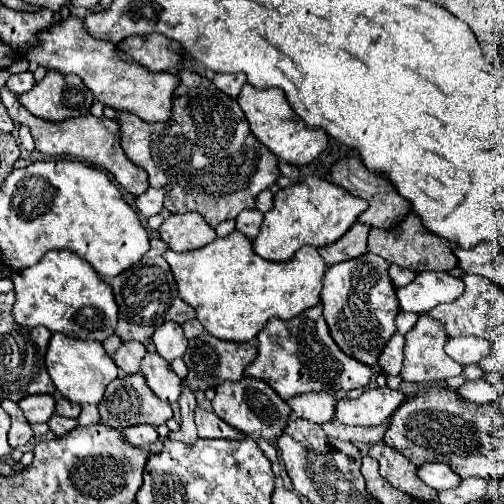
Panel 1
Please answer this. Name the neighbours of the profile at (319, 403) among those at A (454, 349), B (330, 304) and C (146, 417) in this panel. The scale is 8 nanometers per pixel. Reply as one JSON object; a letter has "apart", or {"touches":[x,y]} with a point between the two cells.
{"A":"apart","B":"apart","C":"apart"}

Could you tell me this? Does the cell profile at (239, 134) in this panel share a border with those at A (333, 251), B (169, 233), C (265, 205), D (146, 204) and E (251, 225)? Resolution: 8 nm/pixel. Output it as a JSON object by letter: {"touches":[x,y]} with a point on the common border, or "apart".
{"A":"apart","B":{"touches":[198,213]},"C":{"touches":[257,195]},"D":{"touches":[161,190]},"E":{"touches":[244,210]}}

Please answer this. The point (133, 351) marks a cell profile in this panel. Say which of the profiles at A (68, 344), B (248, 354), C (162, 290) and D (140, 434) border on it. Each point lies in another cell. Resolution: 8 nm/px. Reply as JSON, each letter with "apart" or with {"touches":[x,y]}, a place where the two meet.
{"A":{"touches":[116,365]},"B":"apart","C":{"touches":[137,341]},"D":"apart"}

